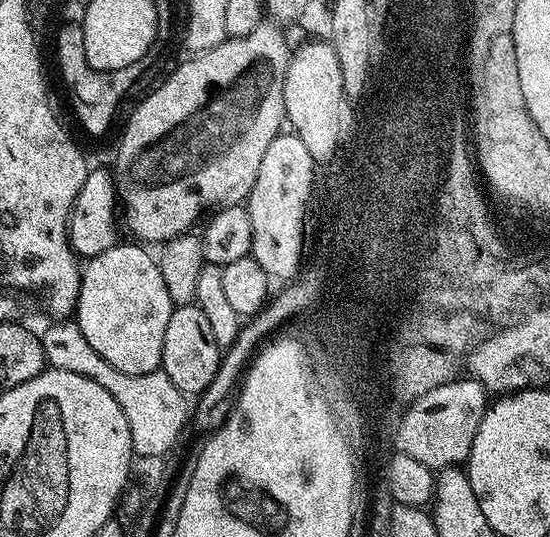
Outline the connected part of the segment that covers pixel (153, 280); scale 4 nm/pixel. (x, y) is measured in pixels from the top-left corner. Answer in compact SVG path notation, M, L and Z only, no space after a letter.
M119 242L111 246L108 250L104 250L104 254L96 254L89 257L85 261L82 268L82 285L78 291L78 306L76 309L76 323L78 328L82 331L84 338L95 350L96 354L100 354L100 357L104 358L104 361L108 362L110 366L114 366L116 370L123 371L124 374L130 375L142 375L148 374L150 371L156 371L162 367L162 351L164 350L164 330L168 327L168 318L172 313L176 305L168 298L168 289L164 286L164 277L160 275L160 266L157 259L153 255L149 256L147 249L143 247L141 243Z

